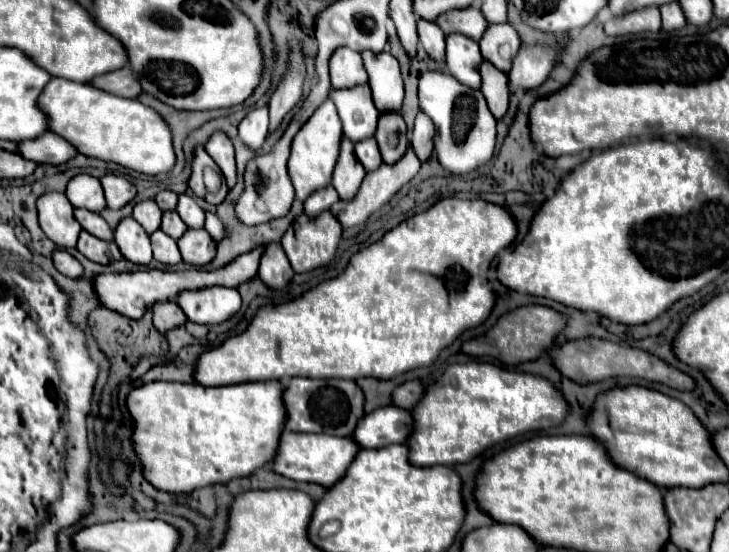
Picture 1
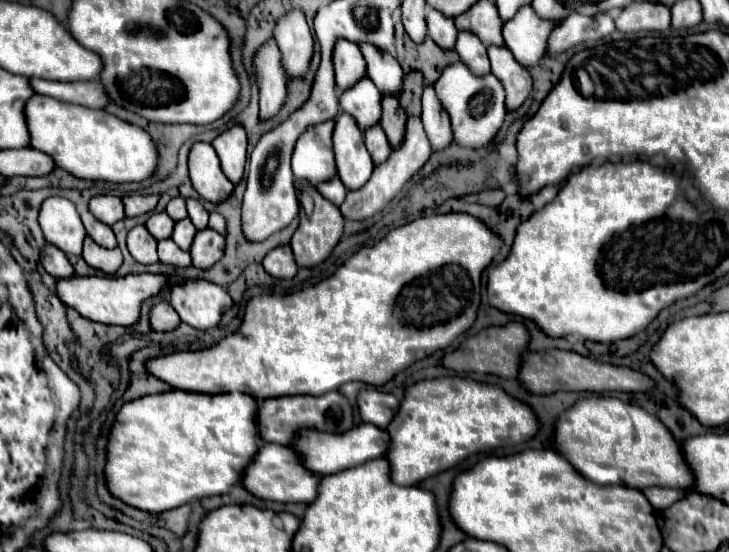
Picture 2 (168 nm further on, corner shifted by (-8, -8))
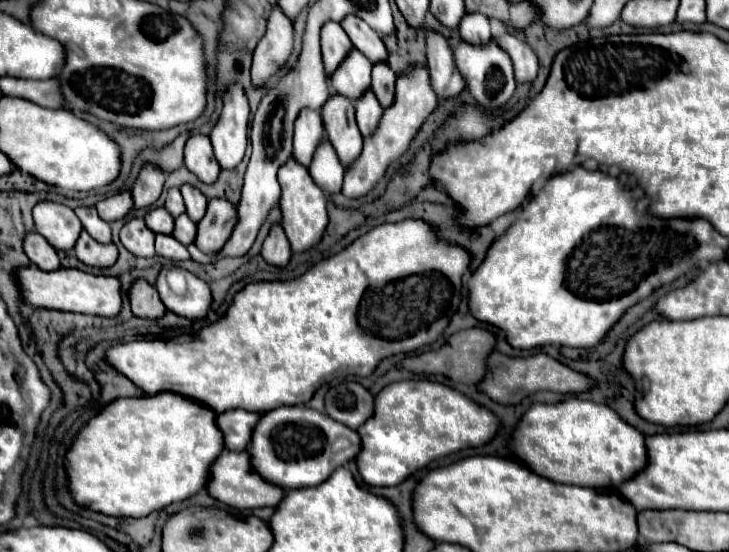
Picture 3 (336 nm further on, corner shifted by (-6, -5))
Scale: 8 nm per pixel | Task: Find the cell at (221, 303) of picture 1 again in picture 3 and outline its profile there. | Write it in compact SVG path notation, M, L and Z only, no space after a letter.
M165 266L157 278L157 292L163 300L163 304L167 306L167 310L183 316L183 318L189 318L189 320L205 320L209 310L211 310L211 304L213 304L213 294L211 294L211 288L205 280L193 276L191 272L183 272L185 278L187 278L187 294L185 296L177 296L169 290L167 286L167 280L165 280L165 274L171 270L173 266Z

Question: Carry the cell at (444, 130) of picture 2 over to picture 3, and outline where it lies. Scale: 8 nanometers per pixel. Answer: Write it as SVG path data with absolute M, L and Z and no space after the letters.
M429 32L427 36L427 70L431 78L431 90L437 96L437 102L445 102L463 90L463 78L459 76L449 44L443 36Z

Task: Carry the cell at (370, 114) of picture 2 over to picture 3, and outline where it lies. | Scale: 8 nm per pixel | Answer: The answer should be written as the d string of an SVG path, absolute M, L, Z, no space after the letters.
M353 48L347 60L337 68L335 76L331 76L333 92L349 100L359 100L371 88L371 68L373 64Z

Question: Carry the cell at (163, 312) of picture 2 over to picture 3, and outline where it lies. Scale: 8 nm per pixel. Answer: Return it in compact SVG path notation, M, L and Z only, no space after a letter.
M137 280L133 284L133 288L129 290L129 300L131 300L131 310L137 318L157 320L157 318L163 318L167 312L157 290L149 286L145 280Z

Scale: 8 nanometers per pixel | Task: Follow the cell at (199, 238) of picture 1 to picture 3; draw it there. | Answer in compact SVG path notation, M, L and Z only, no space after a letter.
M209 200L207 214L197 224L195 246L209 256L215 256L223 250L225 242L231 236L231 230L237 222L235 206L227 200Z

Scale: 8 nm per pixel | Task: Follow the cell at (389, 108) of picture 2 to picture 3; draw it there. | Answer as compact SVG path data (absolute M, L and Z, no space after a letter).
M375 64L373 66L371 90L375 92L383 110L389 108L391 102L395 100L395 80L397 80L397 76L391 72L389 64Z

